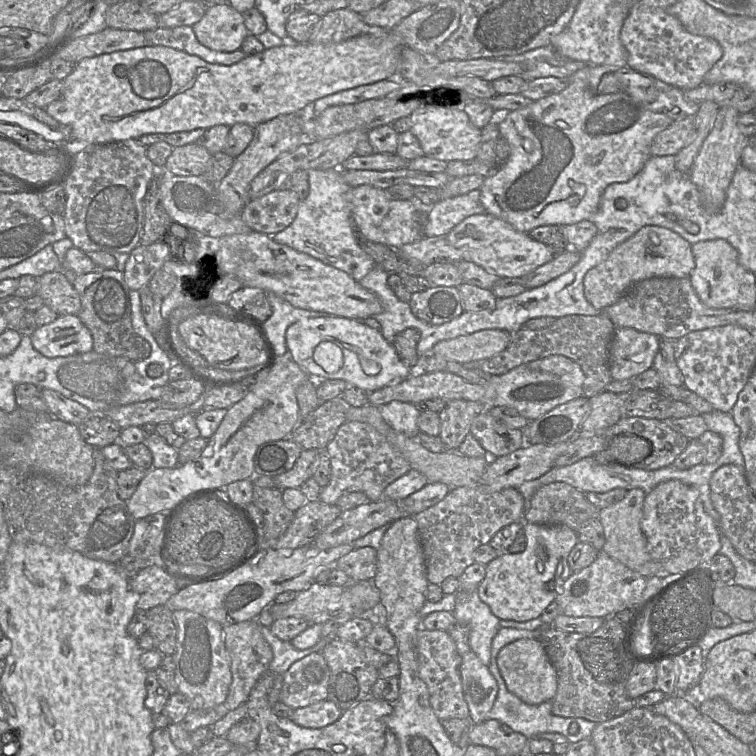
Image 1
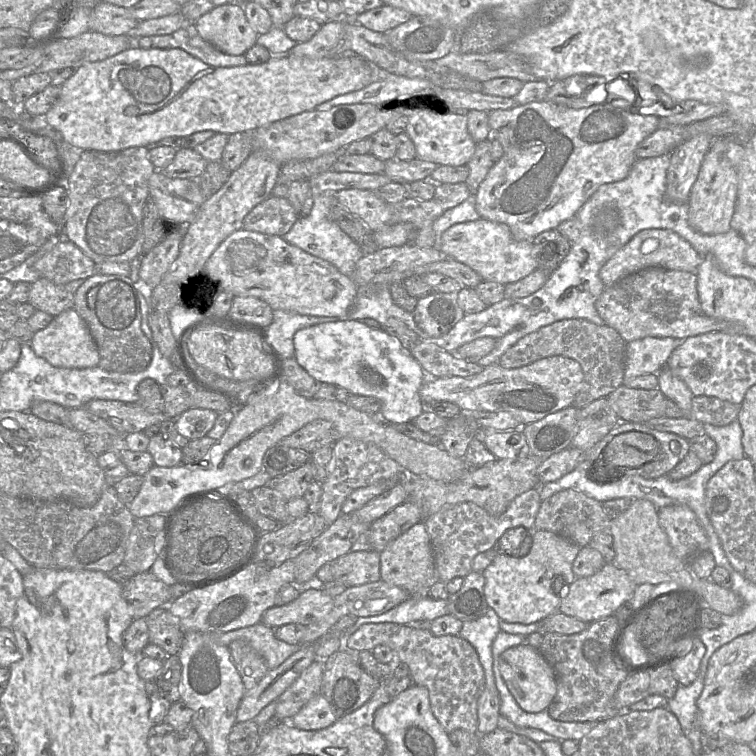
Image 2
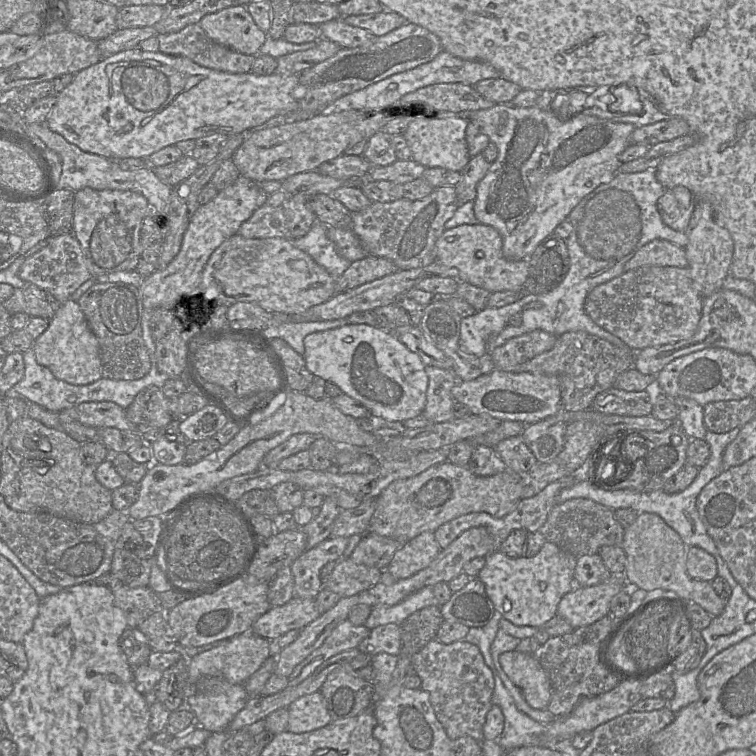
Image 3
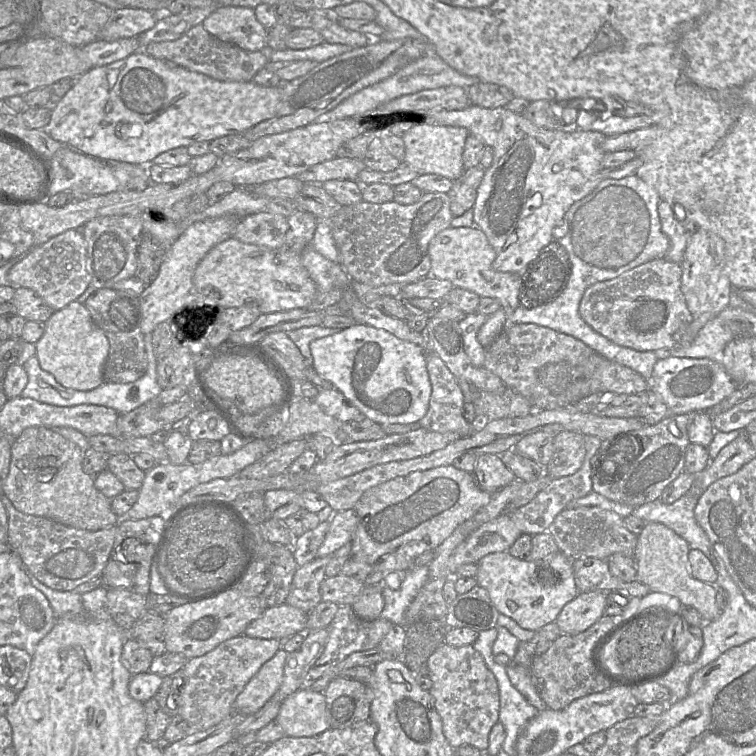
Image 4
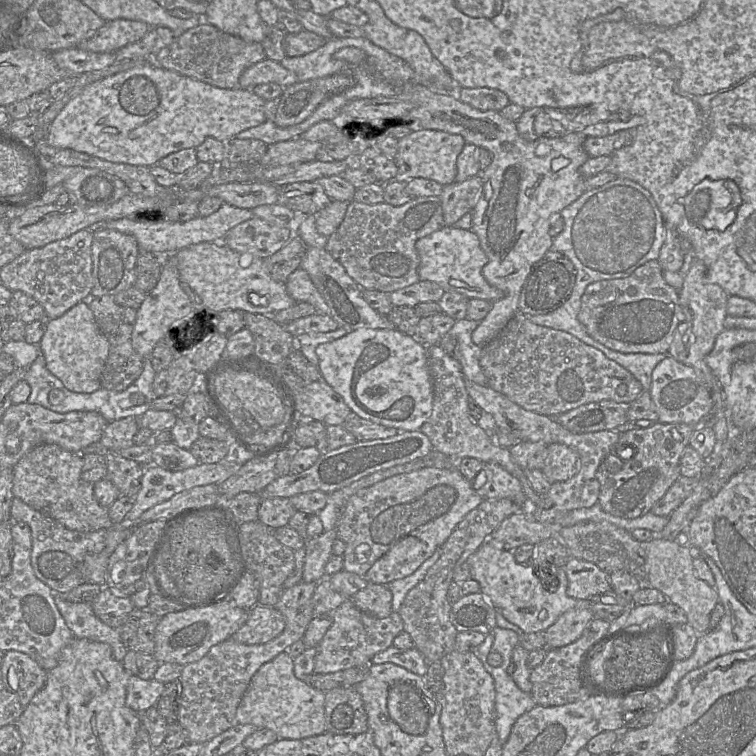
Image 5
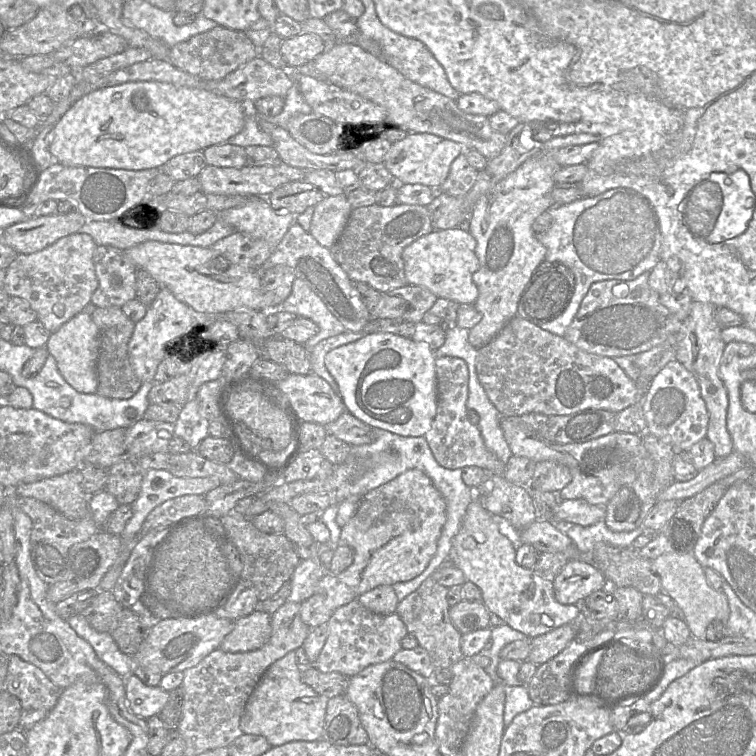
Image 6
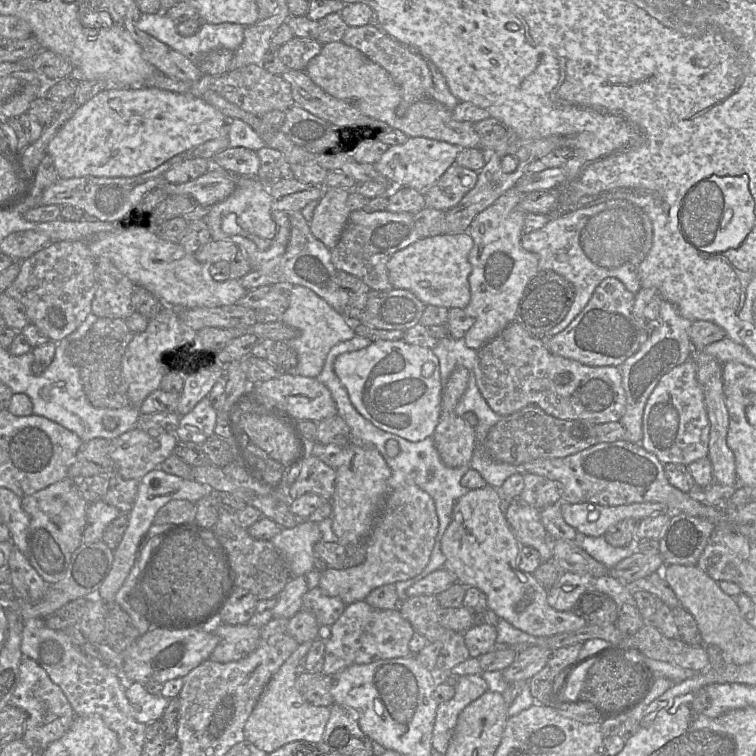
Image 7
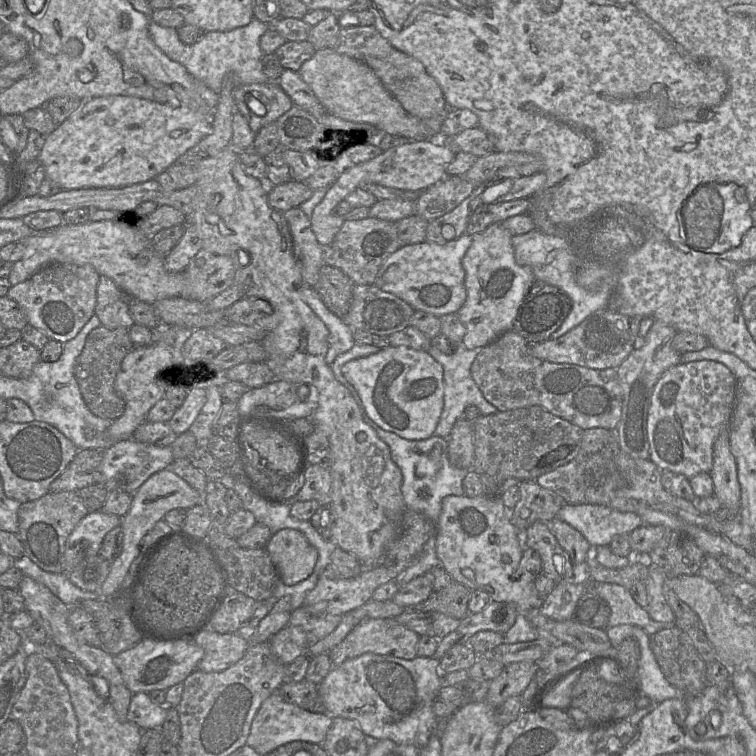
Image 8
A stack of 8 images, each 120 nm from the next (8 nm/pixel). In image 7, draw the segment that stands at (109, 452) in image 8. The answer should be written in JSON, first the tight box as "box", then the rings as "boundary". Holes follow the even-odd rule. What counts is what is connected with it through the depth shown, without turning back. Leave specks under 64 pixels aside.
{"box":[111,428,178,480],"boundary":[[[134,428],[111,441],[111,458],[116,472],[125,479],[140,480],[158,468],[178,443],[175,433],[161,433],[152,437]]]}

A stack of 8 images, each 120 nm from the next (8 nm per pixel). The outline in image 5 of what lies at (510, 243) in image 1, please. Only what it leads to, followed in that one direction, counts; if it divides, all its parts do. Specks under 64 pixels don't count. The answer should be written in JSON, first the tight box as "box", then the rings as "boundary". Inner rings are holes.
{"box":[415,225,504,302],"boundary":[[[444,225],[441,229],[419,239],[415,247],[419,256],[418,276],[421,281],[435,282],[445,292],[458,292],[470,299],[494,302],[504,296],[504,293],[490,285],[482,274],[488,258],[478,236],[472,230]]]}

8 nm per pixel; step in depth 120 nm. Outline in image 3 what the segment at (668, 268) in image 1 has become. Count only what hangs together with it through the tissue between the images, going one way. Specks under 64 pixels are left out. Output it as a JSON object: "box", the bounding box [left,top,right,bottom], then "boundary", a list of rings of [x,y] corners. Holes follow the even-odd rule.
{"box":[625,239,687,272],"boundary":[[[656,239],[642,246],[625,264],[625,272],[642,266],[687,267],[684,248],[667,240]]]}

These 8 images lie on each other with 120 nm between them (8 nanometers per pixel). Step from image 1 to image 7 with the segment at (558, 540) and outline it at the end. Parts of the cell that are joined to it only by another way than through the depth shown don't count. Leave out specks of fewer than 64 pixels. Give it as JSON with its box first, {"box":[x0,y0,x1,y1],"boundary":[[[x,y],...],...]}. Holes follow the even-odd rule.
{"box":[441,486,586,637],"boundary":[[[492,486],[469,490],[455,503],[451,522],[441,539],[441,550],[445,556],[444,568],[454,574],[457,581],[465,587],[476,587],[487,597],[487,609],[493,611],[499,619],[504,619],[535,637],[549,637],[552,635],[576,631],[584,627],[586,621],[572,611],[561,612],[552,608],[547,601],[548,590],[544,588],[533,574],[523,572],[518,566],[521,545],[516,540],[506,518],[507,502],[499,489]]]}

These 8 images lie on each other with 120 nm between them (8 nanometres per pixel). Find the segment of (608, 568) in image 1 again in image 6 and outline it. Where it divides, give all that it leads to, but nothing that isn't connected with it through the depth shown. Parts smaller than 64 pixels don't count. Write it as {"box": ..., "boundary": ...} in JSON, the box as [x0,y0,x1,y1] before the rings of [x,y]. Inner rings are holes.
{"box":[527,622,577,666],"boundary":[[[572,622],[532,638],[527,660],[538,666],[547,662],[559,654],[577,633],[577,622]]]}

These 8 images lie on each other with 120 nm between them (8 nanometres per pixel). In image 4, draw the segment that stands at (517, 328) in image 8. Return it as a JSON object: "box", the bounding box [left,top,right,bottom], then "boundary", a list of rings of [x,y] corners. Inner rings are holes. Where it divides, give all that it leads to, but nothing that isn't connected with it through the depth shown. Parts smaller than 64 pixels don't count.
{"box":[520,239,569,308],"boundary":[[[553,239],[521,274],[520,305],[534,308],[555,300],[565,287],[569,270],[568,252]]]}

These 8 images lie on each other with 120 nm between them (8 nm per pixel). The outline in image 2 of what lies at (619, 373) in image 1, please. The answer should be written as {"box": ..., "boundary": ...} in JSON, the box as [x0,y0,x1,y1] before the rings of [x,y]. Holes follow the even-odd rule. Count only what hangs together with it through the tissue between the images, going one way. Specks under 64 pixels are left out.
{"box":[624,337,684,379],"boundary":[[[645,337],[627,342],[624,379],[647,373],[658,373],[664,368],[672,352],[684,339]]]}

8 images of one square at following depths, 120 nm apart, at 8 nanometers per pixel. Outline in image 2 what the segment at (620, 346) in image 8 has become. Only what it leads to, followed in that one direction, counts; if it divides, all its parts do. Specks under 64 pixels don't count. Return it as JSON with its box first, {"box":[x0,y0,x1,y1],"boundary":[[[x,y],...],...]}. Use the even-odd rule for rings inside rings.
{"box":[595,267,741,342],"boundary":[[[651,267],[623,277],[606,286],[595,303],[605,324],[614,328],[626,342],[645,337],[686,339],[709,332],[741,334],[741,326],[707,316],[701,307],[695,272]]]}

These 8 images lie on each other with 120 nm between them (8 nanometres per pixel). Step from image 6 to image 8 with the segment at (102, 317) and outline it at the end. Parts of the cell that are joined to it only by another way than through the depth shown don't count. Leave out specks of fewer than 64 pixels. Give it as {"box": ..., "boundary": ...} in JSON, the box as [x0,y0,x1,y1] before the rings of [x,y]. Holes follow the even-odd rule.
{"box":[75,325,134,420],"boundary":[[[100,325],[90,332],[81,354],[75,361],[75,379],[87,408],[97,417],[115,420],[122,416],[125,403],[115,390],[115,380],[125,356],[134,345],[129,329],[109,329]]]}

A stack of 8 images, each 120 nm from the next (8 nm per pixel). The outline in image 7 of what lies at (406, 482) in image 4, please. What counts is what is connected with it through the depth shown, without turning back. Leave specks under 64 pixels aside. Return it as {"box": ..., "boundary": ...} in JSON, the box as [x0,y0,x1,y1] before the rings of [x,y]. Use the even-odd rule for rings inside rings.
{"box":[319,483,439,605],"boundary":[[[403,483],[389,490],[370,535],[366,539],[367,555],[363,563],[346,568],[327,568],[321,573],[319,587],[329,596],[340,598],[346,605],[365,600],[371,591],[419,575],[427,566],[438,533],[439,520],[433,498],[415,483]]]}

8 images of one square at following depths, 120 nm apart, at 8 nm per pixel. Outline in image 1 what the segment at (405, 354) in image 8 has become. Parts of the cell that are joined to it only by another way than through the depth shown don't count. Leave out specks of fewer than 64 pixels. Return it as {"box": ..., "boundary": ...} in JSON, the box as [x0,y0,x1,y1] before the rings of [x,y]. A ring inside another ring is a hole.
{"box":[285,317,421,437],"boundary":[[[343,317],[305,318],[287,328],[285,340],[293,361],[314,380],[340,379],[350,386],[358,387],[366,392],[373,392],[397,384],[411,374],[410,368],[399,359],[394,346],[385,340],[382,333],[369,327],[364,321]],[[391,401],[378,408],[383,419],[396,431],[409,437],[415,437],[420,432],[417,420],[421,412],[416,405]]]}

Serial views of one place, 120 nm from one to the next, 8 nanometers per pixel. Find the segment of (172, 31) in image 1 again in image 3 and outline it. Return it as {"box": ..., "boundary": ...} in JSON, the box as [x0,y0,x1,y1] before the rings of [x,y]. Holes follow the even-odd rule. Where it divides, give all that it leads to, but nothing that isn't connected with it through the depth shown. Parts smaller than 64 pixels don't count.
{"box":[139,23,256,74],"boundary":[[[199,23],[187,25],[179,32],[150,37],[142,41],[139,48],[147,52],[161,52],[167,55],[186,57],[200,66],[231,74],[251,72],[256,59],[256,55],[239,53],[215,43],[206,35]]]}

